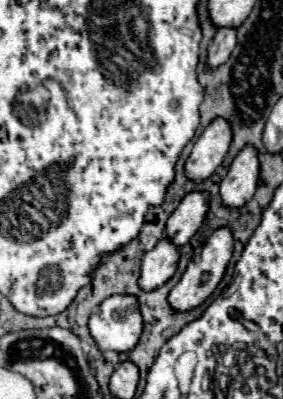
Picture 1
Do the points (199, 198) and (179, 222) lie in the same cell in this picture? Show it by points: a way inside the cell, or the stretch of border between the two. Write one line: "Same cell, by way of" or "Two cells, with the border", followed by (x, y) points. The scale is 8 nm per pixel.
Same cell, by way of (193, 213)

